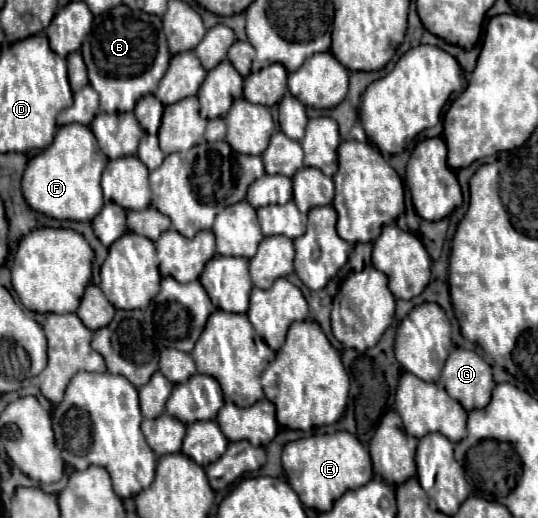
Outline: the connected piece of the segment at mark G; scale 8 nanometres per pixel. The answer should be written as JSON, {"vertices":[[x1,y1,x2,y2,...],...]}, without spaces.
{"vertices":[[454,348,440,378,446,392,458,400,468,412,484,408,494,388,490,364,474,350]]}

